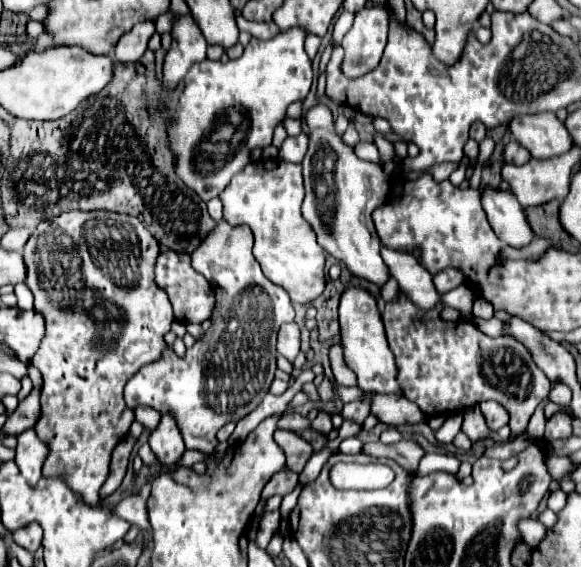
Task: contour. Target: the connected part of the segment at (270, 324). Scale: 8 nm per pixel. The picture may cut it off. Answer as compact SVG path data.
M221 220L213 232L199 244L199 248L193 250L193 268L201 272L217 292L217 304L211 316L211 328L205 332L201 340L195 342L193 348L187 350L183 358L175 356L175 352L167 350L165 356L153 364L147 364L141 368L125 386L125 402L129 408L137 406L151 406L159 410L161 414L171 414L179 428L185 442L185 448L189 450L203 450L207 454L213 452L217 446L217 430L221 430L229 422L237 422L243 416L247 416L251 410L259 406L263 396L269 392L269 386L273 382L277 364L277 350L275 350L275 338L279 332L279 326L285 322L293 322L295 312L289 300L289 294L267 280L253 258L253 234L251 228L245 224L231 226L227 220Z

